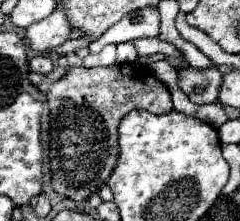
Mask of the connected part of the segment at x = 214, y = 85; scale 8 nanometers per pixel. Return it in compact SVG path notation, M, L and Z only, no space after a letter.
M177 68L177 84L193 104L211 104L217 100L221 72L211 68Z

